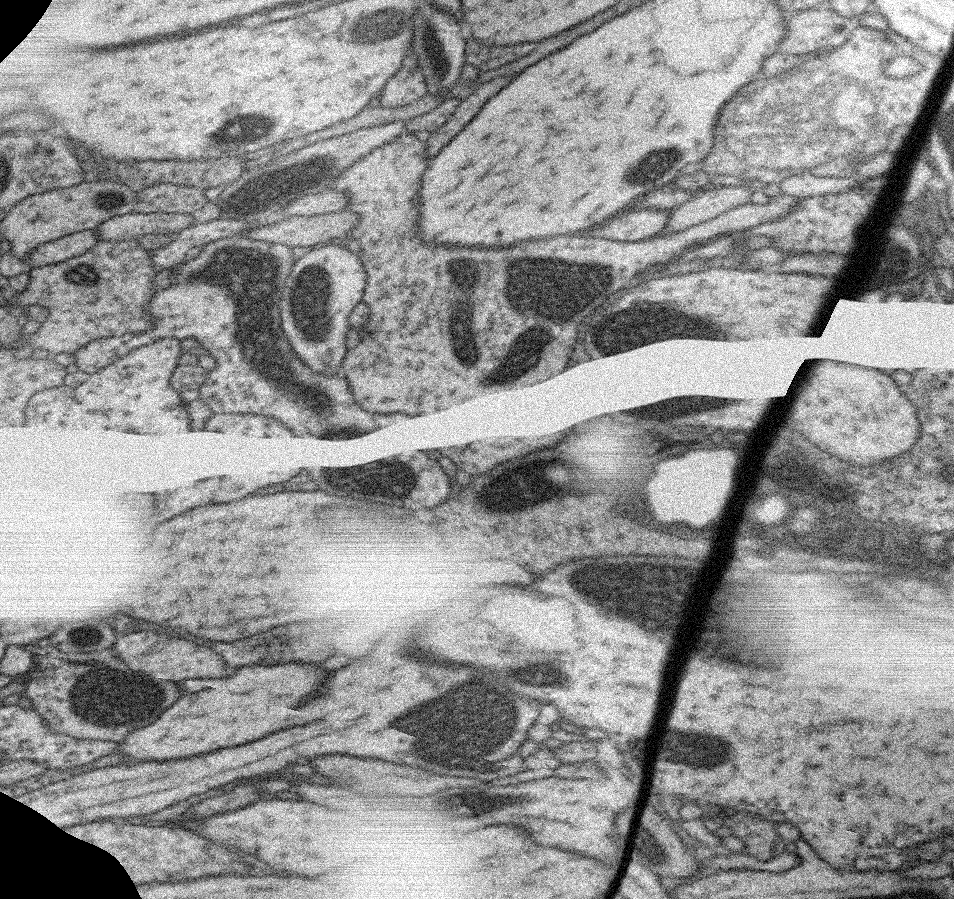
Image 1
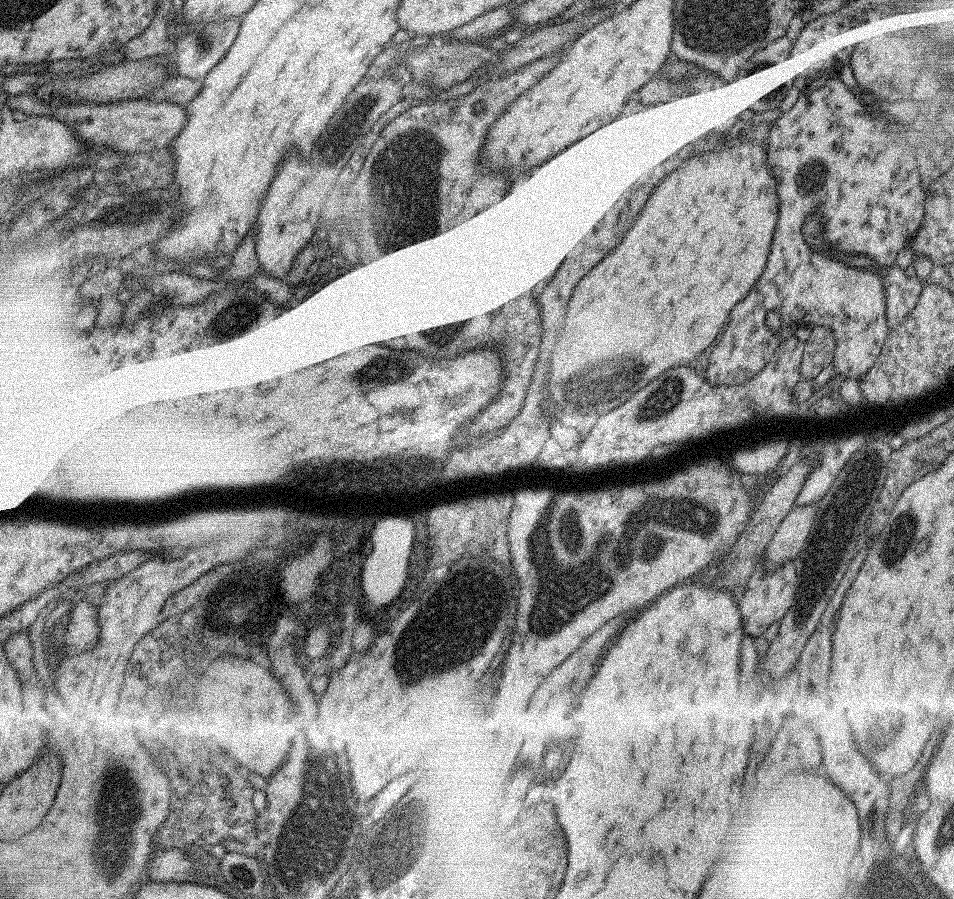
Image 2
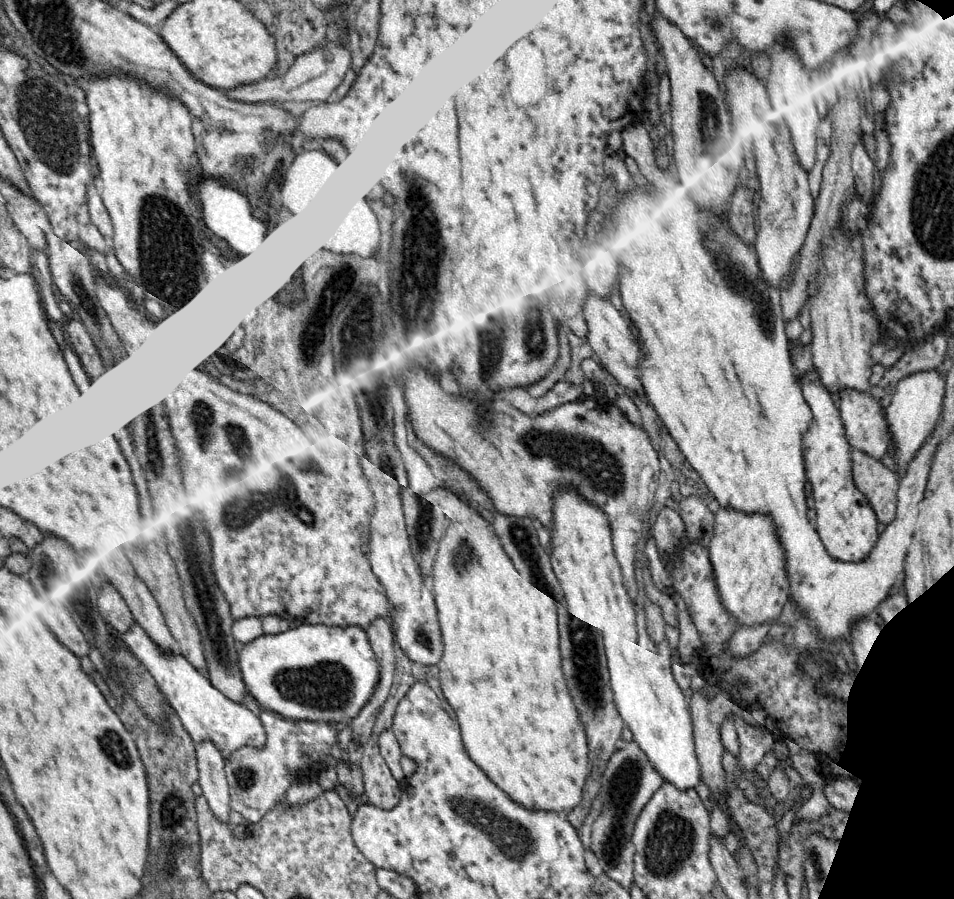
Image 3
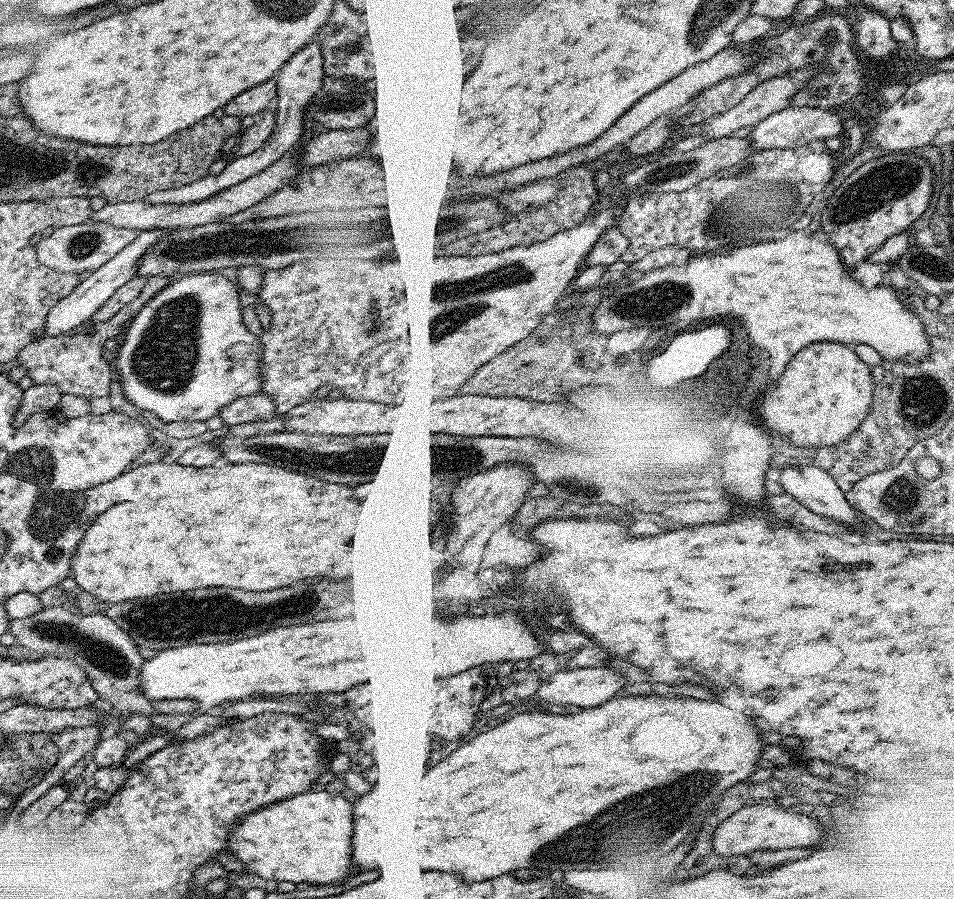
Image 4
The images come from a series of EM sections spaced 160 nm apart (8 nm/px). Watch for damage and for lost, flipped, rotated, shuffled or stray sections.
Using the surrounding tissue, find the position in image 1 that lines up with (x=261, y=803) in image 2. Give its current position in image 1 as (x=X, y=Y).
(x=915, y=374)

